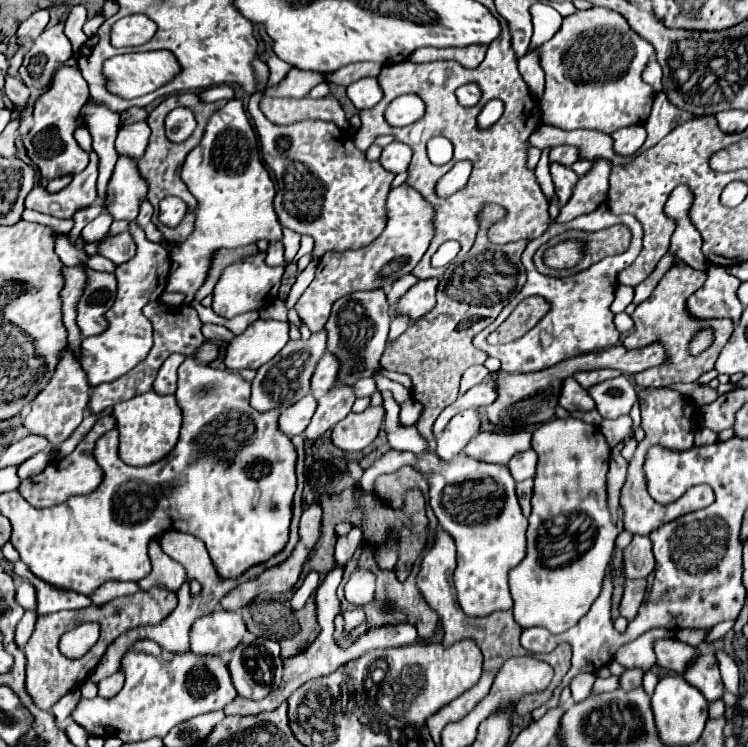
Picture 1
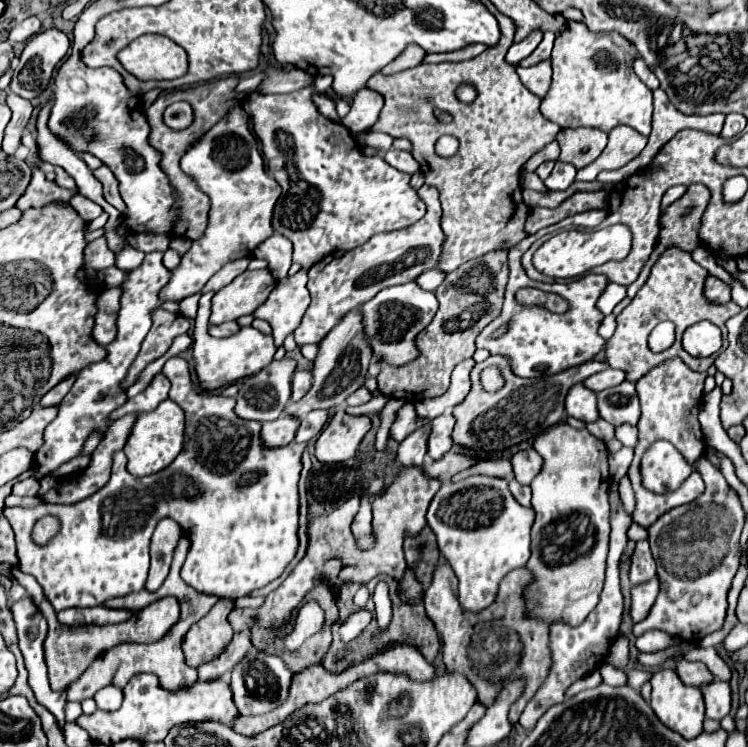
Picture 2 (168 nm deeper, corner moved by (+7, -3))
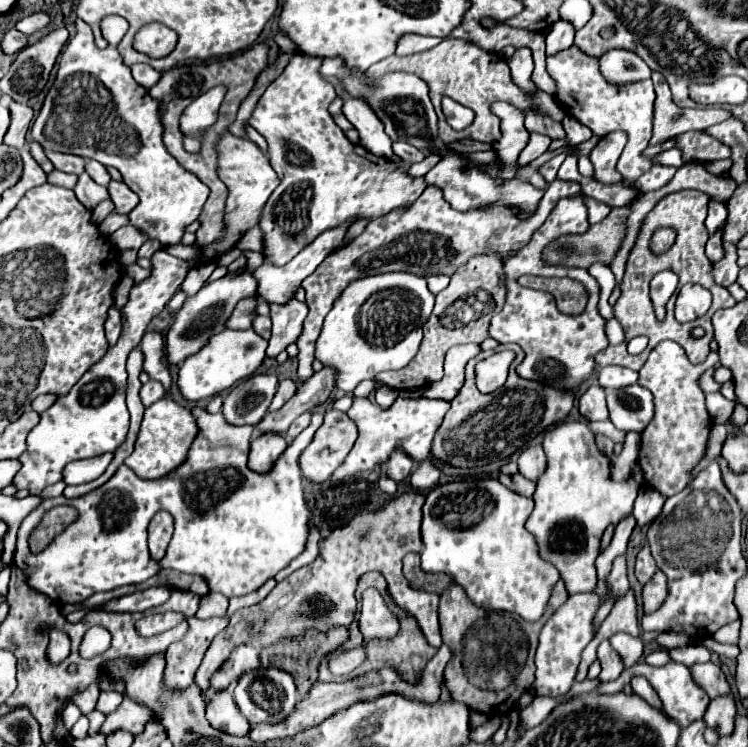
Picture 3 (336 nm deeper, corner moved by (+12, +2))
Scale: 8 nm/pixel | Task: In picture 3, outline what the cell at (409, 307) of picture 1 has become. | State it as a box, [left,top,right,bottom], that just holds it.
[316,273,434,393]

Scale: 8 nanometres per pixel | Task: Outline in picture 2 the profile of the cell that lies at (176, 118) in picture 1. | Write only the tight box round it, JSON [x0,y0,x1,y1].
[163,102,193,130]

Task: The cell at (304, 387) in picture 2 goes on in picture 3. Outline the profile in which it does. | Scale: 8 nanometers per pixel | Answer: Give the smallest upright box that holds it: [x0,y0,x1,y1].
[268,379,296,411]

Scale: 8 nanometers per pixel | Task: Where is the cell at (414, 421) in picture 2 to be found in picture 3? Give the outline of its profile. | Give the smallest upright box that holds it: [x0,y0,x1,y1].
[332,397,450,483]

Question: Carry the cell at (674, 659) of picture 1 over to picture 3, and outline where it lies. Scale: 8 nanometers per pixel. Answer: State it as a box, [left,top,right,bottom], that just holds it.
[690,661,730,699]

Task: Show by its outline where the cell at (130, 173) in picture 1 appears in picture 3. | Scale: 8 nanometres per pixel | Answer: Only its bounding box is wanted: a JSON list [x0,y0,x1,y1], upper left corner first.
[32,19,210,247]

